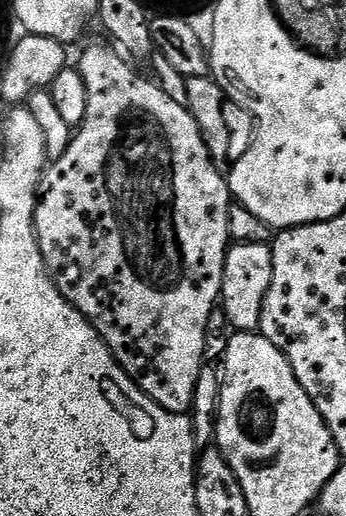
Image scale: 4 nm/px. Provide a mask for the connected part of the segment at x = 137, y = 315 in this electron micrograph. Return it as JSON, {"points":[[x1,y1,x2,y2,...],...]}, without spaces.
{"points":[[89,44,81,52,81,61,75,64,87,86,87,114,85,120,76,129,69,141,69,148,48,165,43,177,44,191,40,193,37,209,33,215,35,234,43,262,49,267,49,274,57,283,57,289,91,322,91,326,103,338,111,350,117,364,141,387,156,404,168,412,188,413,193,406,196,384,199,382,201,368,205,361,205,335,208,319,218,307,223,282,223,266,231,241,229,238,229,209,231,193,229,181,213,165,214,153,205,144,204,135,196,124,196,118,180,99,168,96,157,84,137,76,137,72,128,64,130,61,116,47,105,44]]}

